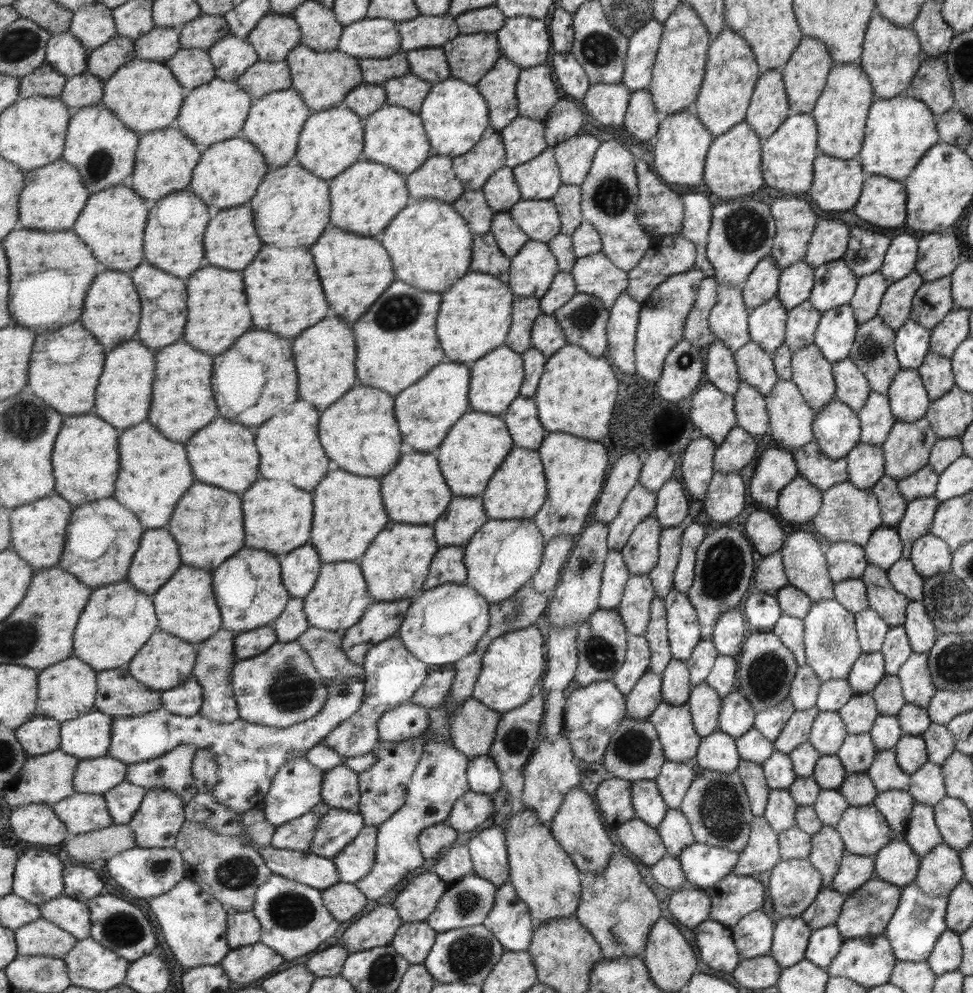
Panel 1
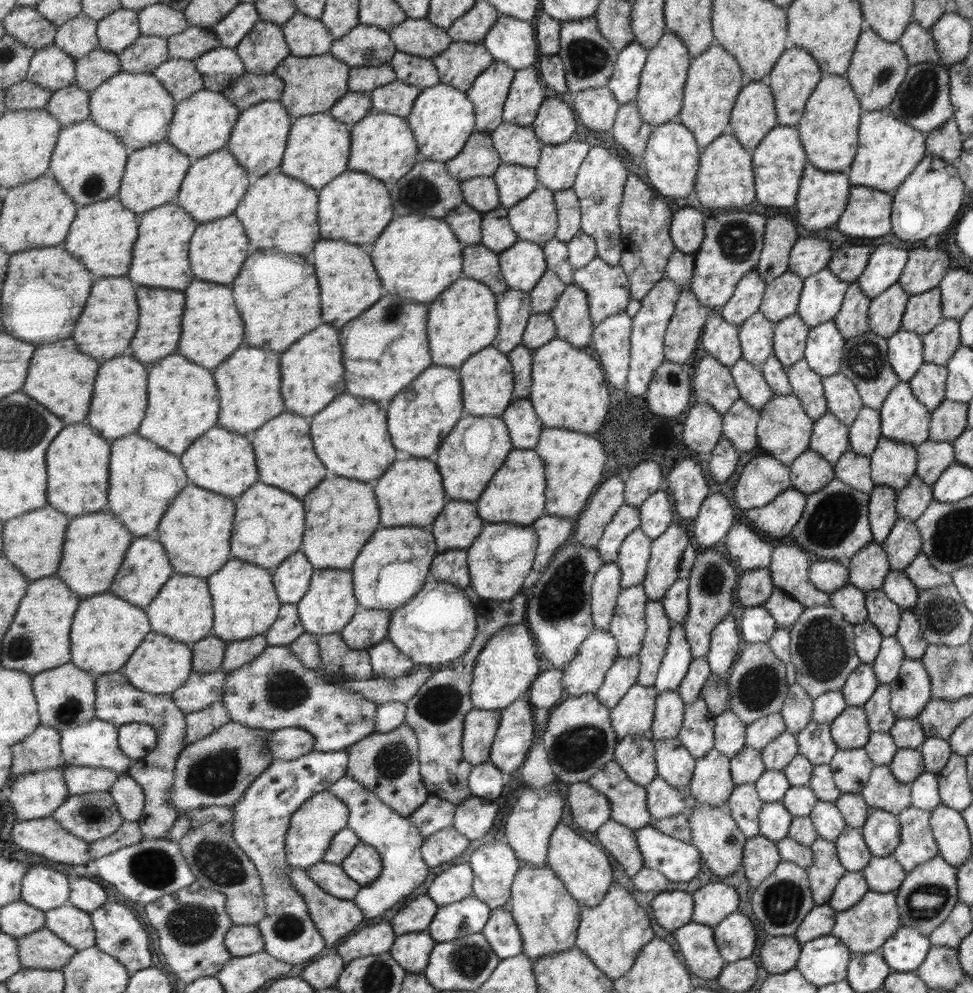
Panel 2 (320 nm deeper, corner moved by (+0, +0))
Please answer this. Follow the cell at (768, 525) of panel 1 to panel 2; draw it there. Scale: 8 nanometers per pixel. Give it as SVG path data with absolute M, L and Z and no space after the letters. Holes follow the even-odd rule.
M737 520L729 532L726 550L733 563L743 572L751 568L767 568L772 558L771 546L751 532L747 524L741 524L741 520Z

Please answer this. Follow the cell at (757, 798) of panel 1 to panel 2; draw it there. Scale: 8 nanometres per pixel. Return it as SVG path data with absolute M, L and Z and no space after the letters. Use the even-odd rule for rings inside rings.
M737 784L728 800L737 828L746 839L758 834L758 812L762 804L753 784Z

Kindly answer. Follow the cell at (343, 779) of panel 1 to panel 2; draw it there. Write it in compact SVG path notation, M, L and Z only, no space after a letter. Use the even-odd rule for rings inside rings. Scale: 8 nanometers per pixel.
M345 775L329 788L337 798L340 798L350 810L348 826L358 835L365 844L376 847L383 858L384 870L371 885L363 886L355 898L357 906L364 912L365 918L372 921L379 920L386 911L391 910L395 904L413 894L429 876L430 867L422 854L422 846L426 838L409 821L408 817L394 811L385 804L375 793L359 784L354 778Z

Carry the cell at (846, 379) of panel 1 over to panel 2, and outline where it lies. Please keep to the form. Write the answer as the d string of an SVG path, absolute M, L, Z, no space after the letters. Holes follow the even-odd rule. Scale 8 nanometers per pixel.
M839 372L821 378L820 381L827 411L848 428L862 408L853 383Z

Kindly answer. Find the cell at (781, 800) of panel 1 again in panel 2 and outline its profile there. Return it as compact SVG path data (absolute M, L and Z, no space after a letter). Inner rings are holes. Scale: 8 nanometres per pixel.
M780 801L763 802L758 812L758 834L776 843L787 836L792 817Z

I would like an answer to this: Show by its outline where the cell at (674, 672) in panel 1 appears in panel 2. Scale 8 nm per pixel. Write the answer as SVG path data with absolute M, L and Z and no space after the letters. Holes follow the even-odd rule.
M678 690L659 693L656 700L656 714L652 731L654 740L677 738L684 726L686 704Z

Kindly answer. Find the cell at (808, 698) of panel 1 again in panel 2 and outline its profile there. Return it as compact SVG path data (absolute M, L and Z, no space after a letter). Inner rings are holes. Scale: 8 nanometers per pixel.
M796 683L789 685L787 696L778 712L787 731L796 734L811 720L812 699Z

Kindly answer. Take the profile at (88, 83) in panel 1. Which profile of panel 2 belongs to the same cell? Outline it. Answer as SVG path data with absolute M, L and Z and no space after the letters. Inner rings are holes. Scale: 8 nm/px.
M77 84L54 91L46 109L63 127L77 124L91 118L90 98L92 93Z

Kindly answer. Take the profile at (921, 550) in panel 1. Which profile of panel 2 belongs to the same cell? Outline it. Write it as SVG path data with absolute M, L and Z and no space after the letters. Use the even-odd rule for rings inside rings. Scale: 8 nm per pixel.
M920 551L915 558L902 570L910 583L918 590L927 590L936 586L952 584L950 574L937 572L929 564L927 557Z

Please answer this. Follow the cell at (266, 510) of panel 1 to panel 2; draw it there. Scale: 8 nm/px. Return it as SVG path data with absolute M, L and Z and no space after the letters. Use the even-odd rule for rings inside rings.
M257 482L253 490L247 490L241 498L233 498L233 500L237 502L237 522L233 528L233 558L252 562L254 565L273 571L301 548L303 538L305 538L303 536L305 534L305 508L303 508L303 502L297 500L293 494L279 490L275 486Z

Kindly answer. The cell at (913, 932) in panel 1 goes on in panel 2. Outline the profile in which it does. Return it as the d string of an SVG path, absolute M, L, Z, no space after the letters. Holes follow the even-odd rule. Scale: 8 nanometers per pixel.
M899 926L885 940L879 953L891 971L913 972L923 962L930 946L929 938L917 929Z

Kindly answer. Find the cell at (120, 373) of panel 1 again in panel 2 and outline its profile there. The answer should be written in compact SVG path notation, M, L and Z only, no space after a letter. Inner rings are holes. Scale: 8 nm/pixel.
M121 356L113 358L111 362L105 362L101 366L101 374L97 377L86 422L111 442L127 434L137 433L148 414L148 378L149 372L145 370L145 366L131 356Z

